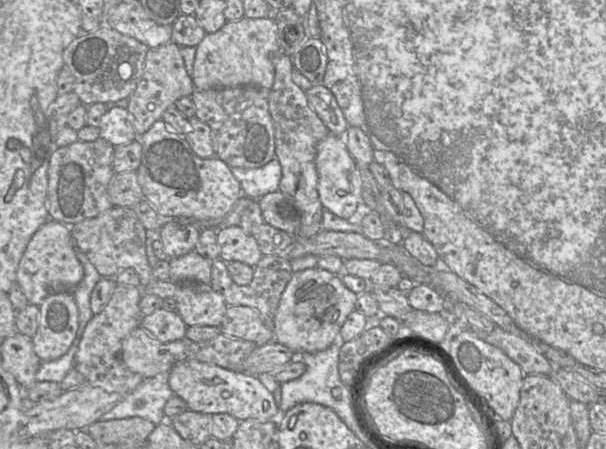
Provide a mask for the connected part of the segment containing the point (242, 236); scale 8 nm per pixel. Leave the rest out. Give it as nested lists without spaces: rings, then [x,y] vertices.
[[[230,226],[216,230],[220,256],[223,261],[239,261],[251,267],[262,258],[254,236],[246,234],[240,226]]]

